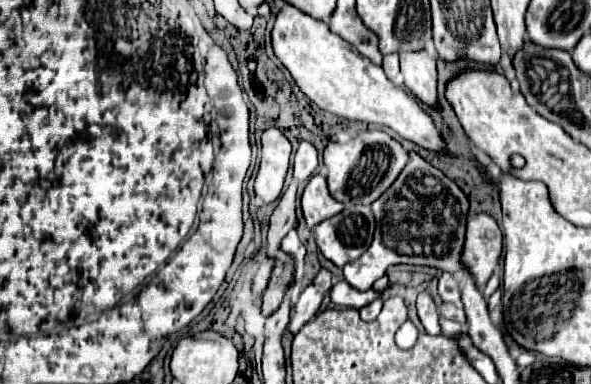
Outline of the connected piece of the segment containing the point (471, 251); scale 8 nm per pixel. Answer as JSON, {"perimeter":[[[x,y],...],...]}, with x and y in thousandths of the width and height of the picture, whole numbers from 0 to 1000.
{"perimeter":[[[807,555],[790,570],[790,622],[783,643],[783,680],[794,690],[810,753],[834,716],[844,690],[851,648],[851,607],[841,576],[824,555]]]}

